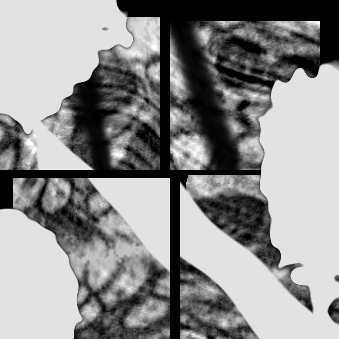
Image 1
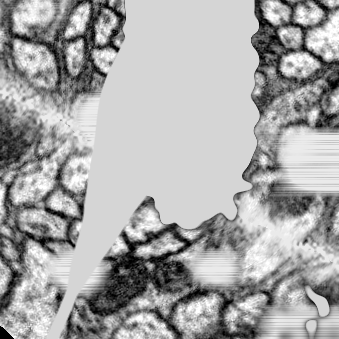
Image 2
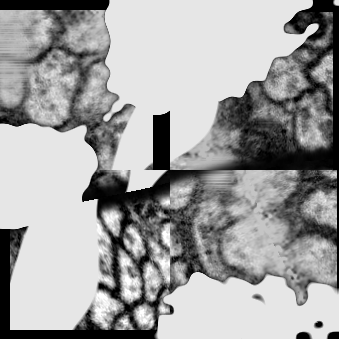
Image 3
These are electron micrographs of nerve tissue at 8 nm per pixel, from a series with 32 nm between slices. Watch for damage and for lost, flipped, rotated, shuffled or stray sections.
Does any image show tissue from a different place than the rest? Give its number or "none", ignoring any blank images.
none

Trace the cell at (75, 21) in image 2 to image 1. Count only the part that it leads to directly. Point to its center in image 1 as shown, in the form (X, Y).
(147, 311)

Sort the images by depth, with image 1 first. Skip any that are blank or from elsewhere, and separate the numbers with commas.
1, 3, 2

